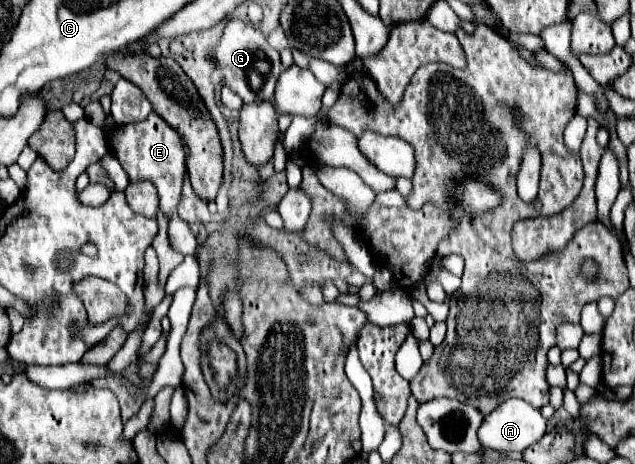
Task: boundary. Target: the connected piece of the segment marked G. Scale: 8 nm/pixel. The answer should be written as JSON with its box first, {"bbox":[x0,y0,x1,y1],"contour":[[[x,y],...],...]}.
{"bbox":[214,18,280,102],"contour":[[[230,18],[220,42],[214,46],[214,60],[222,70],[222,86],[228,86],[244,102],[270,100],[274,96],[274,86],[280,76],[280,56],[254,24]]]}

